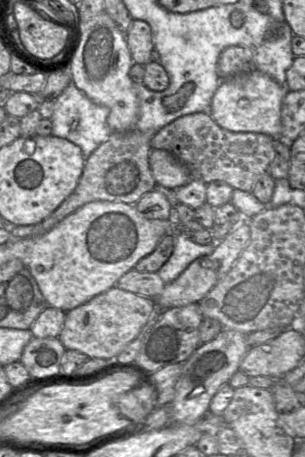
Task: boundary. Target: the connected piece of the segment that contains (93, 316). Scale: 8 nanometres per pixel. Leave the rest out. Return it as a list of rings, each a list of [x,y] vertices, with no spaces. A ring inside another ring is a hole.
[[[113,287],[89,302],[66,312],[58,337],[66,350],[74,350],[89,358],[114,360],[134,341],[157,312],[155,300]]]

